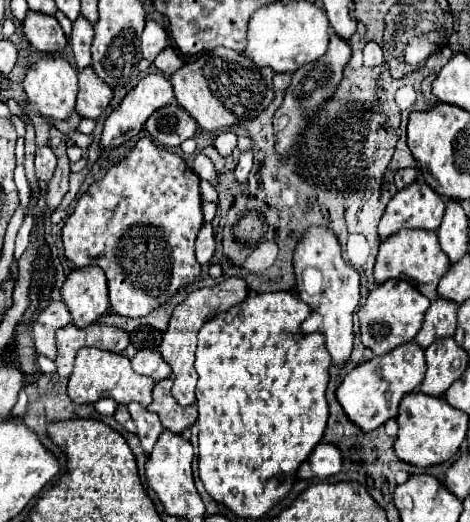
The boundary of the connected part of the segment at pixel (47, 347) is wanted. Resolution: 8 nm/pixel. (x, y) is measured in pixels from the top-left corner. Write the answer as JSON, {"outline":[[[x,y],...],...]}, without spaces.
{"outline":[[[62,301],[50,303],[36,319],[32,325],[32,339],[34,347],[38,353],[54,359],[56,357],[56,343],[54,343],[54,333],[60,327],[66,327],[70,323],[70,313]]]}

